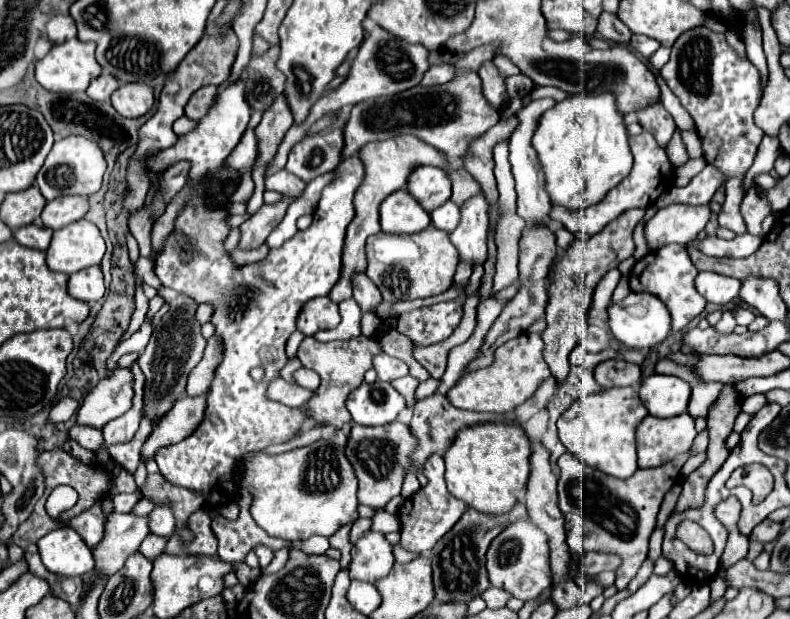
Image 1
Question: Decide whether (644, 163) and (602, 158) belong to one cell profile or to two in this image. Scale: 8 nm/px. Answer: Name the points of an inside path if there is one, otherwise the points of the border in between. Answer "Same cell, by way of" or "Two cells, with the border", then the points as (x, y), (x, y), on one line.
Two cells, with the border (584, 210), (601, 202), (609, 193), (609, 190), (612, 190), (623, 178), (626, 178), (631, 173), (634, 158), (629, 148), (629, 135)

